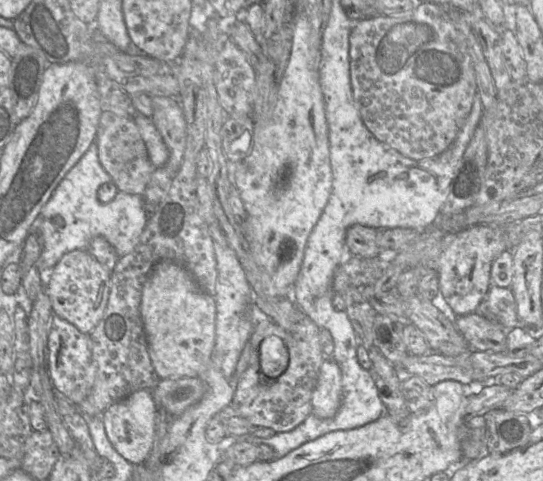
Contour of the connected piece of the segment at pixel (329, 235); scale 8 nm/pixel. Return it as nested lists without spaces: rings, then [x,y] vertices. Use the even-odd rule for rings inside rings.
[[[348,18],[346,24],[341,25],[338,31],[326,27],[323,32],[321,44],[321,62],[319,67],[319,80],[325,101],[326,119],[329,129],[330,161],[333,175],[333,186],[330,198],[324,211],[309,235],[302,266],[293,289],[294,303],[307,315],[320,329],[327,329],[334,341],[334,352],[332,358],[338,364],[342,374],[342,401],[341,405],[332,418],[321,419],[310,414],[299,426],[289,432],[276,433],[270,438],[255,437],[252,433],[243,436],[235,436],[237,440],[243,440],[255,445],[269,445],[275,451],[276,459],[284,457],[301,445],[316,440],[319,437],[337,430],[351,430],[374,422],[385,413],[385,407],[381,402],[378,389],[370,371],[365,370],[358,362],[357,349],[359,342],[345,311],[338,311],[332,304],[334,296],[333,279],[337,267],[344,261],[346,250],[346,231],[355,224],[361,224],[375,229],[410,228],[415,230],[426,230],[440,216],[440,209],[447,199],[450,185],[460,167],[460,161],[468,146],[475,128],[480,122],[483,112],[482,103],[476,93],[469,115],[461,126],[451,146],[437,156],[423,160],[408,158],[388,145],[378,141],[365,126],[356,102],[353,97],[350,77],[350,34],[353,22]]]

